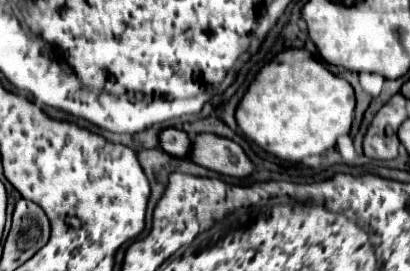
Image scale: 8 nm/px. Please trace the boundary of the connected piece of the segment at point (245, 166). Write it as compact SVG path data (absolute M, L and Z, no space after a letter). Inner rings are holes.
M198 133L192 139L188 159L230 177L248 177L254 171L252 161L246 157L238 143L212 133Z

